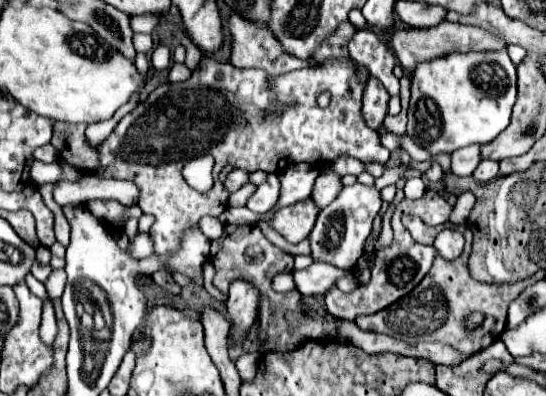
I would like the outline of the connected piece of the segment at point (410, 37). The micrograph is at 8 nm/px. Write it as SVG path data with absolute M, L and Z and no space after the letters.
M442 21L436 27L426 27L426 29L414 29L414 27L396 27L388 33L388 45L400 65L410 73L418 61L428 61L434 57L442 57L452 51L468 53L468 51L500 51L506 49L506 43L494 35L490 35L484 29L474 29L470 25L460 25L460 23L448 23Z

